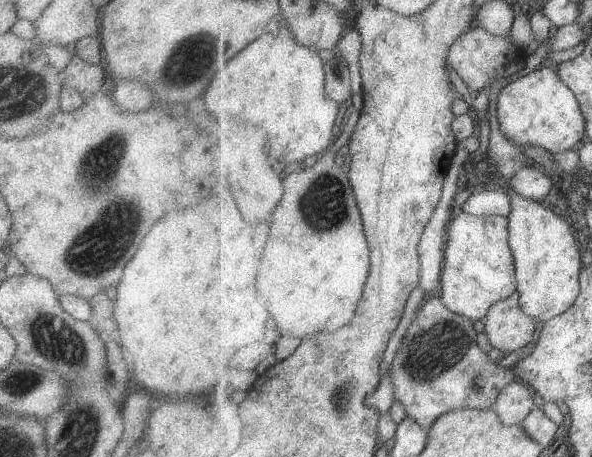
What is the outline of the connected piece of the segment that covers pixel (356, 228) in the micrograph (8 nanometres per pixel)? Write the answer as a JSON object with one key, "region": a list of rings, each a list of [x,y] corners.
{"region":[[[330,149],[322,156],[306,164],[308,168],[290,174],[284,180],[286,192],[282,204],[274,214],[274,224],[270,232],[272,242],[268,246],[266,266],[260,272],[260,282],[264,276],[266,288],[260,292],[268,294],[270,312],[278,322],[278,330],[282,334],[300,336],[301,340],[319,333],[338,331],[347,326],[356,315],[360,300],[363,298],[365,286],[370,274],[373,254],[371,244],[368,244],[364,220],[356,202],[356,196],[349,174],[344,172],[338,164],[334,154],[337,151]]]}

